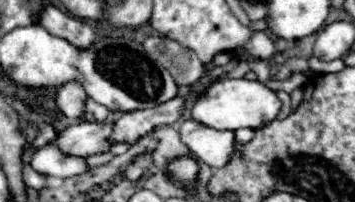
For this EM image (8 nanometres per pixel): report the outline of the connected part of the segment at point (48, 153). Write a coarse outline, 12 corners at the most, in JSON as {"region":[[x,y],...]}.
{"region":[[55,144],[37,150],[29,164],[39,174],[69,178],[89,168]]}

